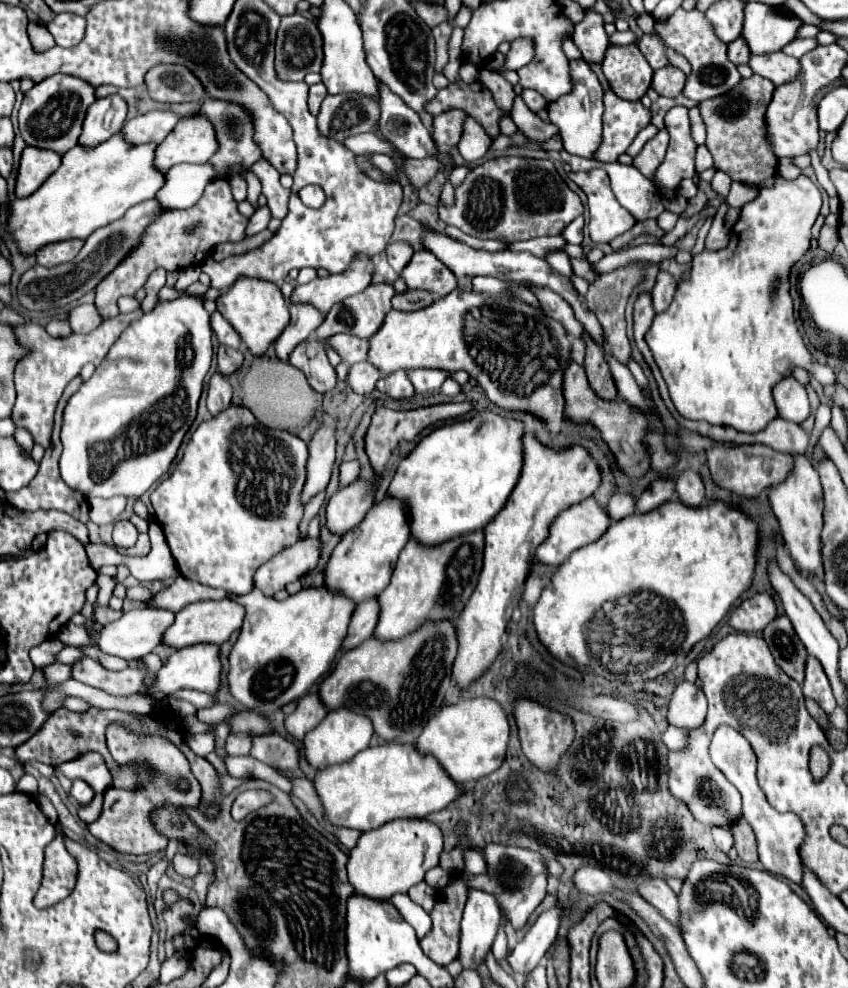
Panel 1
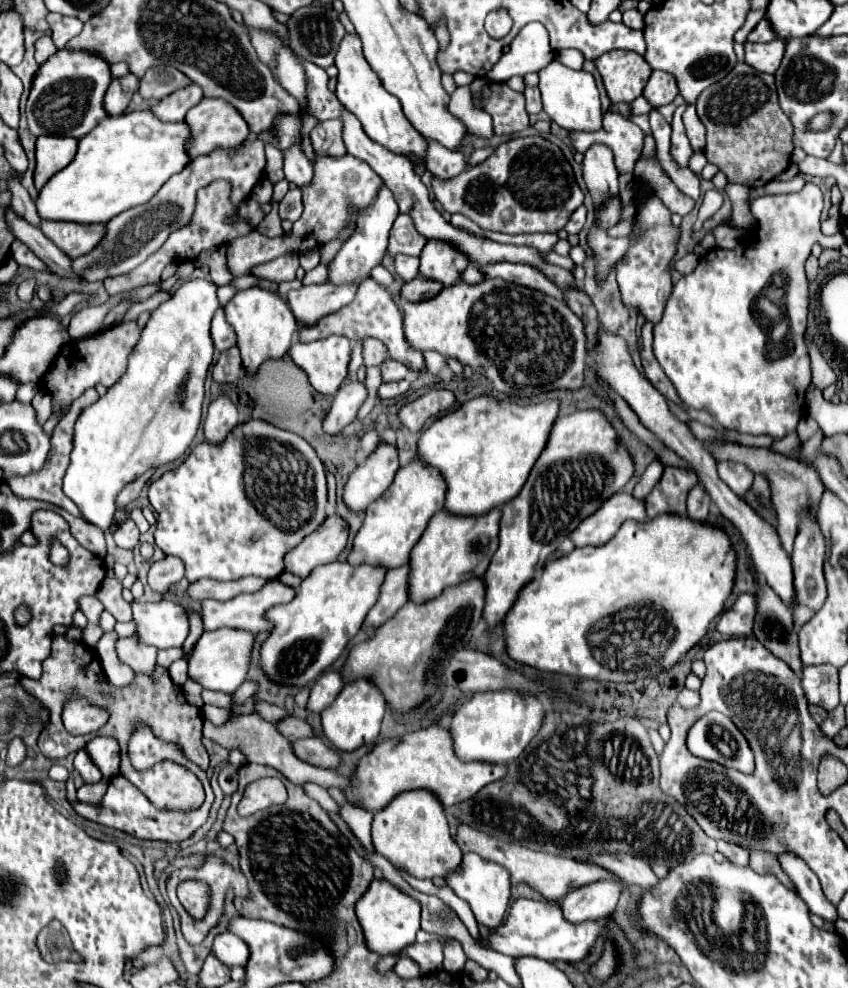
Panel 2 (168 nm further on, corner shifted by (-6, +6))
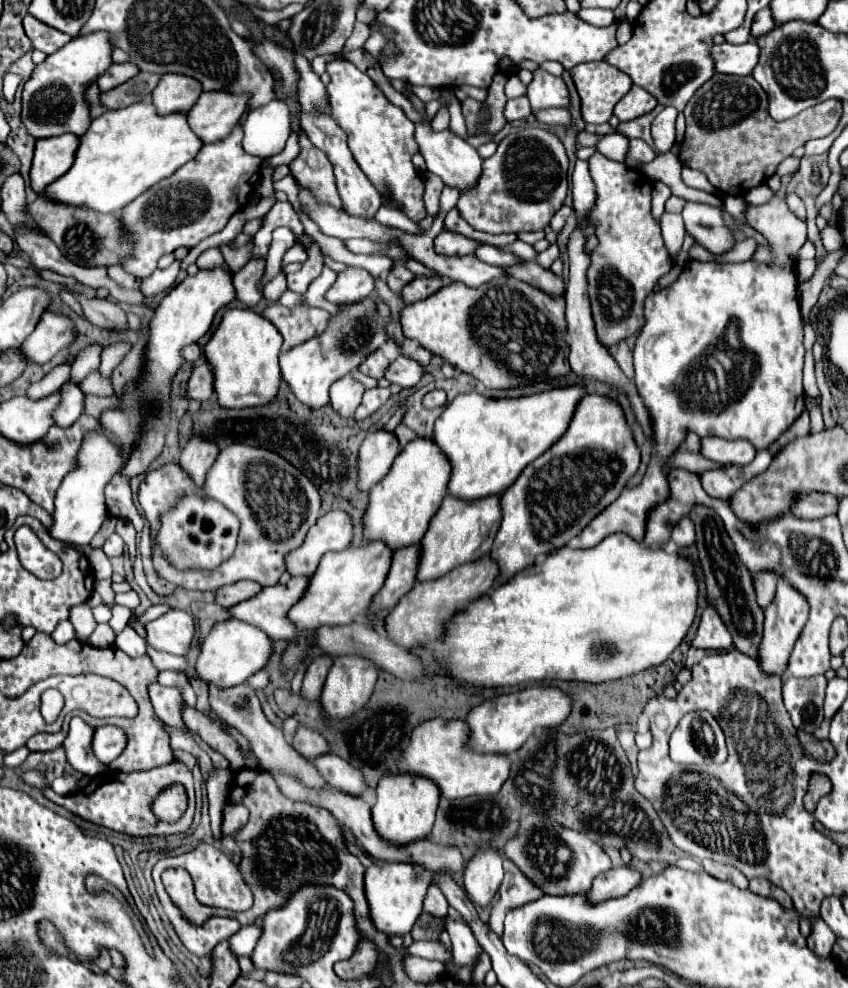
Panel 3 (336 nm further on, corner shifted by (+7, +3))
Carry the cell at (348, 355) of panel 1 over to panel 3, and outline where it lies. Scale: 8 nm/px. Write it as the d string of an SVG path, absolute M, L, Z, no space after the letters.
M375 351L375 353L371 353L371 355L363 361L363 365L359 367L359 371L361 371L363 375L367 375L367 377L383 379L387 367L389 367L389 359L387 359L381 351Z

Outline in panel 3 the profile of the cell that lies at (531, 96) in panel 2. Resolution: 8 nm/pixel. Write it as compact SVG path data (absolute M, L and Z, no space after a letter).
M517 97L517 99L509 99L505 109L503 109L503 115L505 119L511 123L511 121L521 121L525 119L527 115L531 113L531 107L529 107L529 101L527 97Z

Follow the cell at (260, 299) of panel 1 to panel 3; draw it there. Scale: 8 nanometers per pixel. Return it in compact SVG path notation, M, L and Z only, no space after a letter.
M227 309L217 331L203 347L205 359L211 365L213 373L213 391L217 403L223 409L247 409L273 403L279 395L279 385L283 381L279 371L279 351L281 335L263 319L259 313L249 309Z

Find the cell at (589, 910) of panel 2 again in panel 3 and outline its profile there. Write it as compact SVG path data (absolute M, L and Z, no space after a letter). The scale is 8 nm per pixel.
M631 867L609 869L607 873L595 877L593 887L587 891L593 901L605 901L615 897L625 897L631 889L641 883L641 873Z

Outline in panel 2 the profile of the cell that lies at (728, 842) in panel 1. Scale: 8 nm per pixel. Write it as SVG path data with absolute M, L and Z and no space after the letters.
M720 840L720 842L718 842L718 852L722 852L730 862L734 862L734 864L738 864L738 866L748 866L748 850L744 850L744 848L738 846L738 844Z

